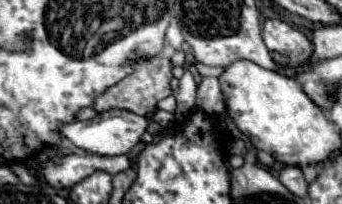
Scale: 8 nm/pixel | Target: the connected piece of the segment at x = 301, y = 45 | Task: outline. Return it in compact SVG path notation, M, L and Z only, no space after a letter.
M269 18L264 23L264 37L270 55L276 55L280 65L304 63L312 53L310 39L280 18Z

